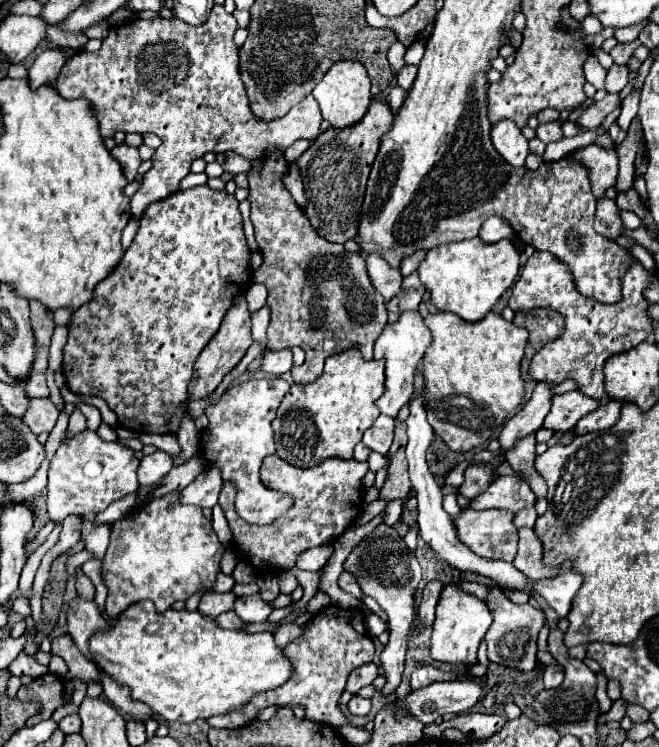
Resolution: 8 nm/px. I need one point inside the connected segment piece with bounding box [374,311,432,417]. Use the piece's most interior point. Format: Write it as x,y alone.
402,344

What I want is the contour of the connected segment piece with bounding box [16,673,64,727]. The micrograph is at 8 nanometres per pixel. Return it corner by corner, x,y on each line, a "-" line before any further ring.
46,673
38,679
34,679
30,685
22,685
18,695
20,701
40,701
44,705
44,711
38,713
36,717
30,717
26,721
26,727
34,727
36,723
50,719
52,713
64,705
64,681
62,677
54,675
54,673

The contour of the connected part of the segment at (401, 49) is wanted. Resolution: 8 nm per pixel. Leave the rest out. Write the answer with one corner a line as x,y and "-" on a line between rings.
396,41
388,51
388,61
390,61
390,67
392,67
394,75
398,75
398,71
406,65
404,63
404,53
406,53
406,47
400,41

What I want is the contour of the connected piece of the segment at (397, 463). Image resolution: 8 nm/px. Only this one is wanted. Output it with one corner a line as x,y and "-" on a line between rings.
396,421
394,443
390,447
390,467
384,487
380,489
380,499
390,503
394,499
406,499
410,493
410,479
408,479
408,461
406,461
406,423

